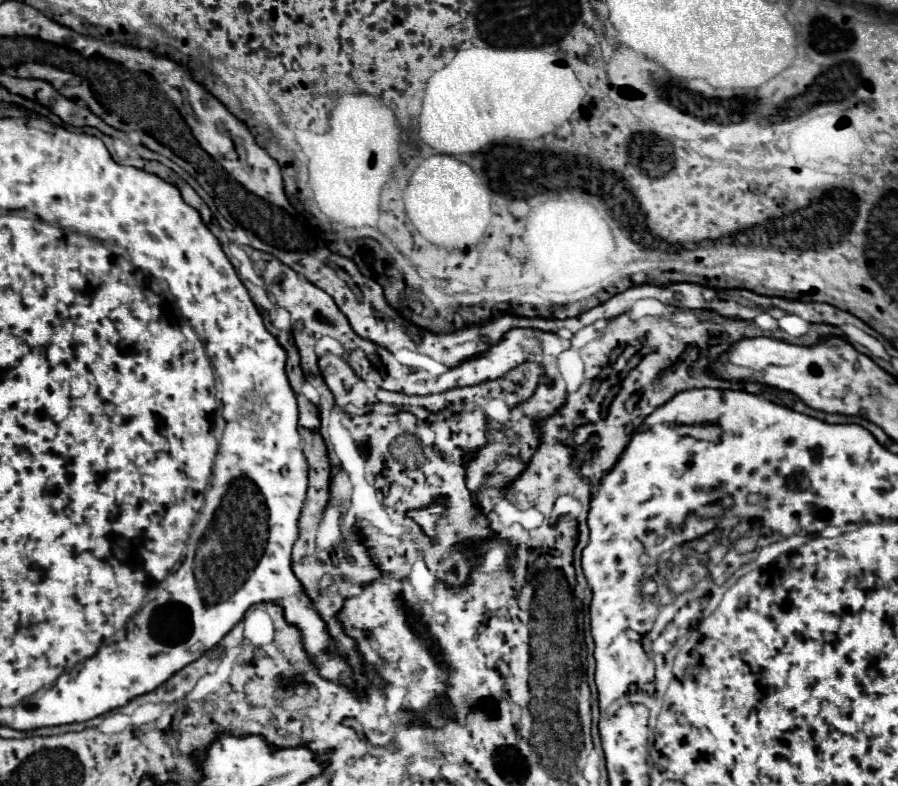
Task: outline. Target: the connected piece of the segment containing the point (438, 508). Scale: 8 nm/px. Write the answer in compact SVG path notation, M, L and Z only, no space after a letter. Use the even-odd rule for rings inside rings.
M438 500L438 502L434 502L434 504L430 504L428 508L410 510L408 516L414 518L414 520L422 526L422 530L424 530L428 536L434 538L434 526L436 526L436 520L440 518L442 510L444 510L444 500Z

